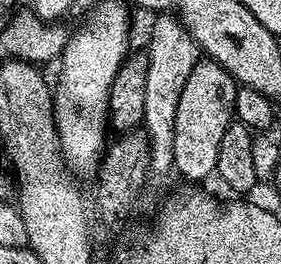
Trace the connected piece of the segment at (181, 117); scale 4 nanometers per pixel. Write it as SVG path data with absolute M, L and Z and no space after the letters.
M208 58L198 59L187 77L183 94L179 94L179 110L175 110L175 154L173 168L189 180L205 180L217 170L219 142L227 126L234 123L233 107L239 85L223 66Z

